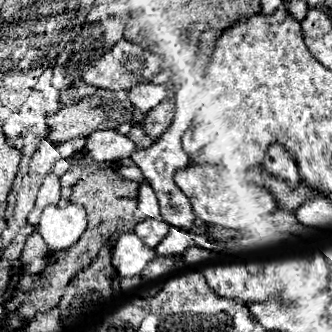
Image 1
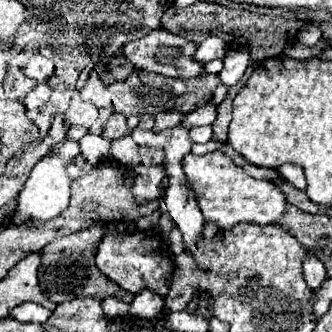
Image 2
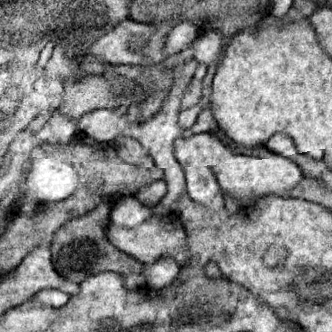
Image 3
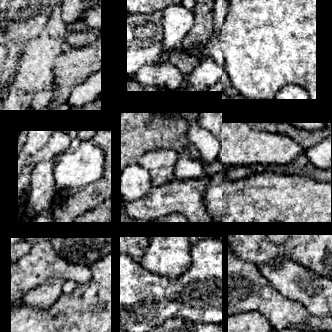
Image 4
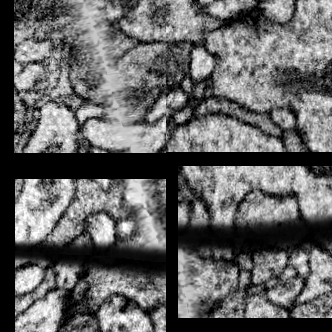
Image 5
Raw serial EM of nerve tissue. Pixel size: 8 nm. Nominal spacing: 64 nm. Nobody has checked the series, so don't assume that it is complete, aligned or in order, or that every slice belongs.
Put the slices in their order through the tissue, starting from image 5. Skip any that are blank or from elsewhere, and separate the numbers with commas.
5, 2, 3, 1, 4

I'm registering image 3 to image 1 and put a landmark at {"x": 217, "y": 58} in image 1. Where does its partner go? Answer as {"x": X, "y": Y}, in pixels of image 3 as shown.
{"x": 229, "y": 54}

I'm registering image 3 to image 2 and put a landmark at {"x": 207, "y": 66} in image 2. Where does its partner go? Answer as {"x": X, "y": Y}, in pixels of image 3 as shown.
{"x": 183, "y": 50}

